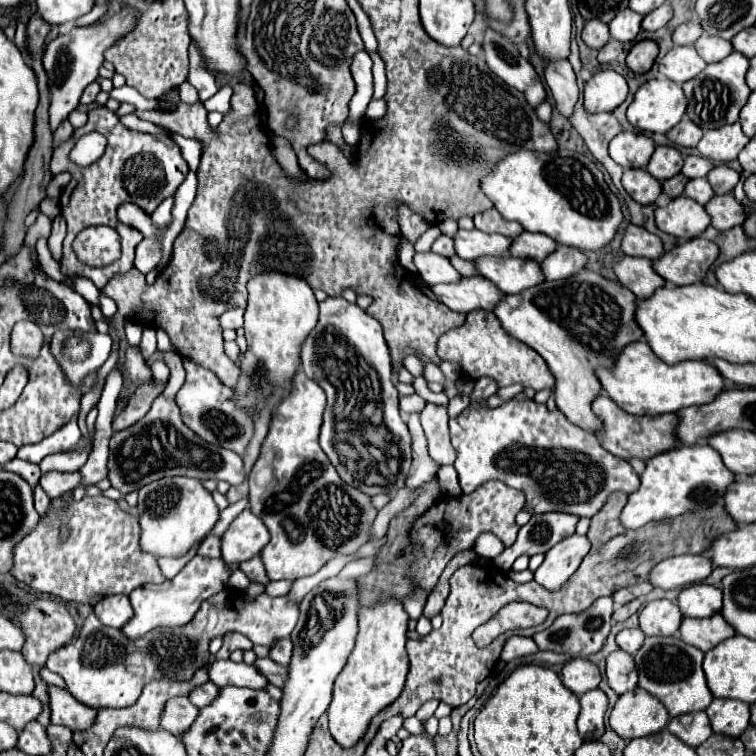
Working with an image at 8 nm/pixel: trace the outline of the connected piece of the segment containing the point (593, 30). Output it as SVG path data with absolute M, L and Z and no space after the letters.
M587 20L581 38L583 38L583 42L585 42L589 48L599 50L599 48L603 48L603 46L609 42L609 28L607 28L605 22Z

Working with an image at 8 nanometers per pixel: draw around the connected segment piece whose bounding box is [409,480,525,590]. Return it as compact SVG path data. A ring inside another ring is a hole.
M493 480L479 486L473 494L463 494L459 498L445 496L435 506L431 506L427 514L421 514L409 530L409 540L417 546L415 550L417 558L413 564L415 588L433 590L445 564L459 550L473 548L477 536L483 532L493 532L505 546L511 546L519 530L515 524L515 516L523 508L523 504L525 504L525 496L519 490Z

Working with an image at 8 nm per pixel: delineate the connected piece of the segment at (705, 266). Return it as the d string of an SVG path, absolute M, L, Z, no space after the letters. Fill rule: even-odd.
M693 238L673 248L671 252L665 252L663 258L653 262L653 268L667 282L675 286L685 286L691 282L701 282L717 256L719 248L715 246L715 242Z

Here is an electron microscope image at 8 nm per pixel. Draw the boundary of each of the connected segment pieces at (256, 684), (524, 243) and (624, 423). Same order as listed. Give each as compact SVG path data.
M219 660L213 662L209 668L209 678L219 688L223 686L245 686L253 690L265 690L269 680L255 668L245 662L235 664L233 660Z
M523 232L519 238L513 240L511 244L511 256L517 258L535 258L537 262L543 262L547 254L551 254L557 248L557 242L543 236L543 234L533 234L533 232Z
M599 394L593 402L593 412L603 418L603 430L597 434L601 444L615 456L619 458L643 458L649 460L661 452L671 450L679 440L677 440L677 424L679 416L677 414L659 414L654 416L634 416L627 414L625 410L619 410L607 394Z

